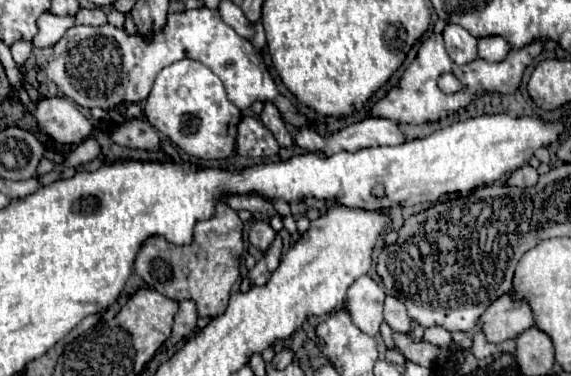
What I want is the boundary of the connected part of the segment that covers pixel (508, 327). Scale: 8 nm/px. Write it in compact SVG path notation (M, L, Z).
M508 292L488 306L482 316L482 324L488 342L504 342L508 338L516 338L526 328L534 326L536 320L528 302L518 300L516 304L512 300L512 294Z

